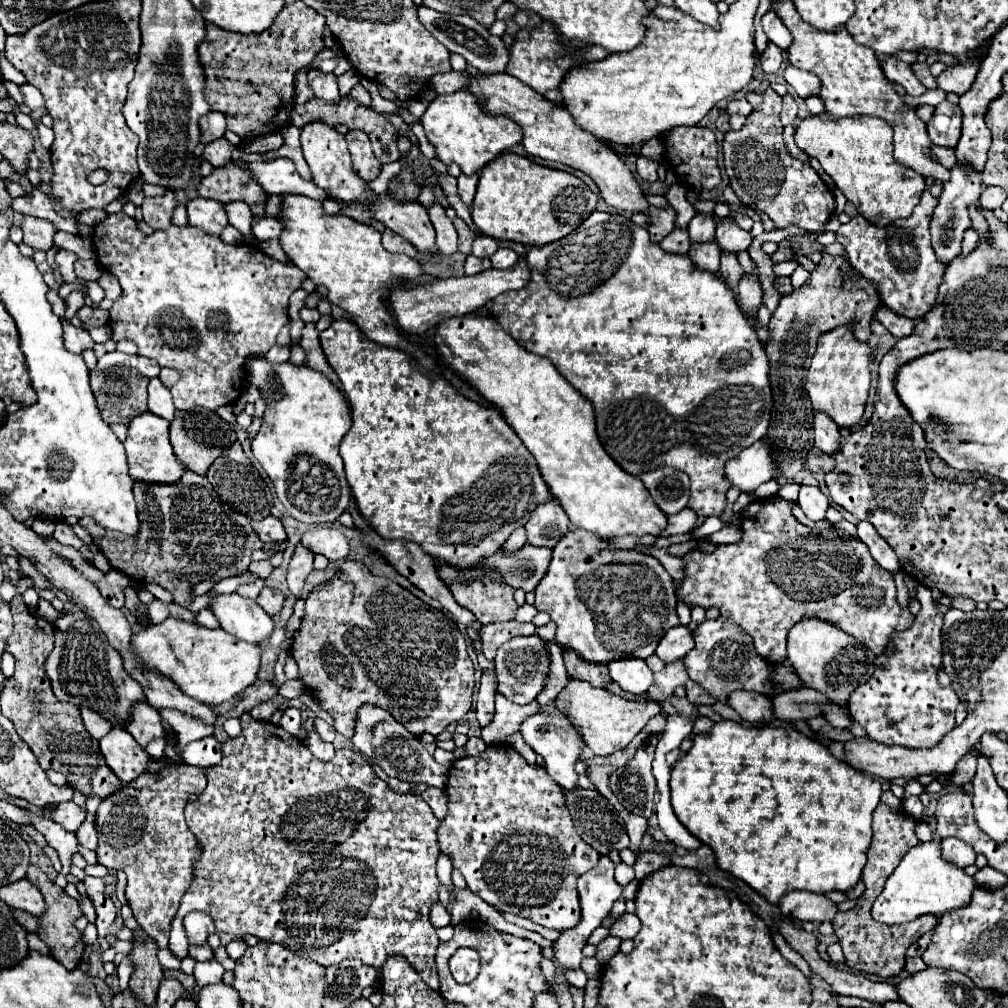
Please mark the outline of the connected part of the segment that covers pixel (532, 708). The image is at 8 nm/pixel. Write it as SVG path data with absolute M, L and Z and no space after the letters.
M499 691L495 693L495 705L497 705L495 719L481 731L481 739L487 745L503 745L509 735L519 731L519 725L523 723L525 717L541 711L541 705L537 701L531 701L527 705L517 705L511 703L507 697L503 697Z

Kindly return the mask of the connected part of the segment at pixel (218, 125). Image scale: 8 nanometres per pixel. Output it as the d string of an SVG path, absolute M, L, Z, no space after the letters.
M209 111L199 121L199 127L201 127L201 141L209 143L209 141L215 141L215 139L219 139L219 137L225 135L225 131L227 131L227 119L219 111Z

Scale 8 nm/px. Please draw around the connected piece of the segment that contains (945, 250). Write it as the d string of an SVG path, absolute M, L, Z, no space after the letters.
M957 163L949 171L951 171L951 179L943 183L939 203L931 217L931 243L933 243L935 255L939 261L953 261L959 255L963 233L965 233L965 229L971 227L969 207L979 203L979 195L983 191L981 173L975 173L975 169L963 169L963 165Z

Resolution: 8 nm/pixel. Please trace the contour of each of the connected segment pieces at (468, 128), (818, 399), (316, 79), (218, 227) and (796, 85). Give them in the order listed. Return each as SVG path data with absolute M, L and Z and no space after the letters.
M469 91L437 95L421 117L427 139L437 151L437 159L445 165L459 165L465 175L475 175L483 165L493 161L501 151L511 149L521 141L521 129L507 117L491 117L479 109L479 101Z
M839 327L819 337L817 351L807 371L805 389L809 393L813 409L827 413L839 427L855 427L865 413L869 393L869 355L869 345L857 341L849 327Z
M311 69L307 77L309 77L309 87L315 93L315 99L323 99L323 101L331 101L331 103L341 99L335 73L323 73L323 71Z
M197 197L187 205L189 225L203 229L209 235L221 235L223 229L229 225L225 205L219 201Z
M789 65L783 73L785 81L797 91L799 97L809 97L809 95L817 95L819 93L819 79L813 73L805 73L795 69L793 65Z

